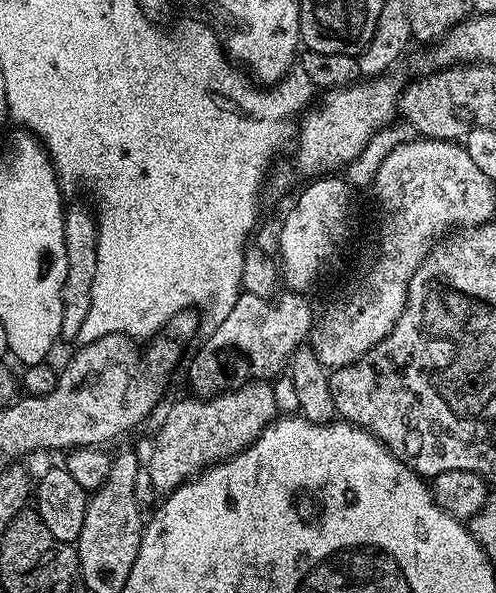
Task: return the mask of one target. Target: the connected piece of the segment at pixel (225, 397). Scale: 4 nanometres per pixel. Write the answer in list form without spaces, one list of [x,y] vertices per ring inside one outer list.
[[[252,379],[214,397],[191,400],[195,401],[177,402],[164,415],[163,426],[151,449],[151,458],[148,461],[146,458],[145,468],[149,471],[149,479],[153,479],[156,494],[171,493],[177,486],[202,473],[208,465],[245,451],[277,416],[270,380]]]

